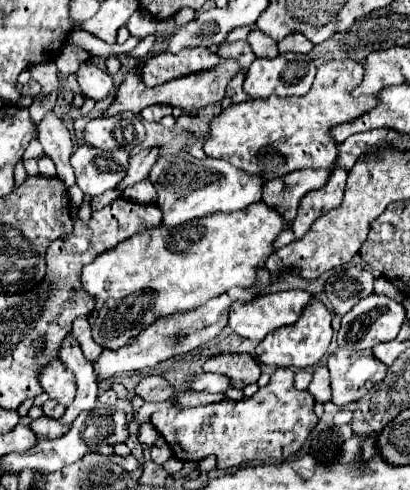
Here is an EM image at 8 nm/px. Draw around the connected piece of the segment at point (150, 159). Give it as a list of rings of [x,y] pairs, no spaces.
[[[151,148],[151,150],[141,150],[139,154],[131,156],[129,160],[129,168],[127,168],[127,174],[125,178],[115,186],[119,192],[123,192],[127,186],[133,186],[135,182],[141,182],[143,178],[149,176],[153,164],[157,160],[157,150]]]

